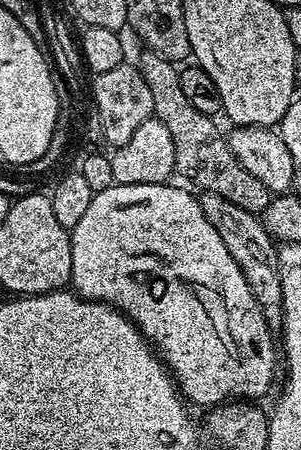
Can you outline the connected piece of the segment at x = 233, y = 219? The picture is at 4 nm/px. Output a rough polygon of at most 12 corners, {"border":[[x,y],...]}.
{"border":[[201,193],[274,332],[284,325],[277,243],[257,215]]}

